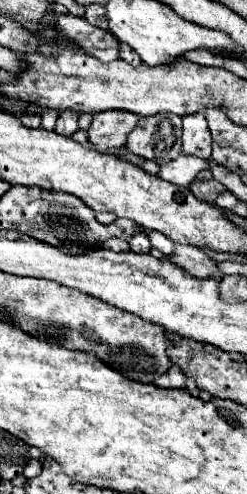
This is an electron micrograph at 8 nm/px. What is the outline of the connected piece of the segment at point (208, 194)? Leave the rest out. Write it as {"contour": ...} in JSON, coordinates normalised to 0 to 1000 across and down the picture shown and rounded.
{"contour":[[[846,362],[846,366],[781,366],[781,370],[765,374],[765,383],[773,383],[773,391],[781,391],[798,403],[838,407],[838,411],[862,411],[887,391],[919,387],[919,379],[895,374],[887,366],[870,366],[870,362]]]}

